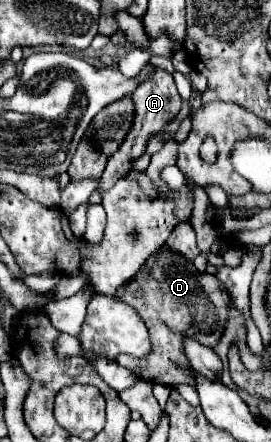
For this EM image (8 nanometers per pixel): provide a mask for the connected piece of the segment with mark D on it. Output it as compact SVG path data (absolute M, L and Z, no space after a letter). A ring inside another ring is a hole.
M162 246L158 252L150 254L150 260L146 260L144 266L138 270L138 278L126 284L122 300L130 304L148 326L152 350L146 358L130 358L126 354L120 354L116 362L150 384L162 384L170 388L178 384L194 386L196 378L192 374L190 364L186 362L182 338L184 336L198 338L198 342L210 348L218 344L230 314L228 312L230 296L226 294L222 282L218 282L208 272L198 272L188 258ZM188 330L192 330L192 334L186 334Z

